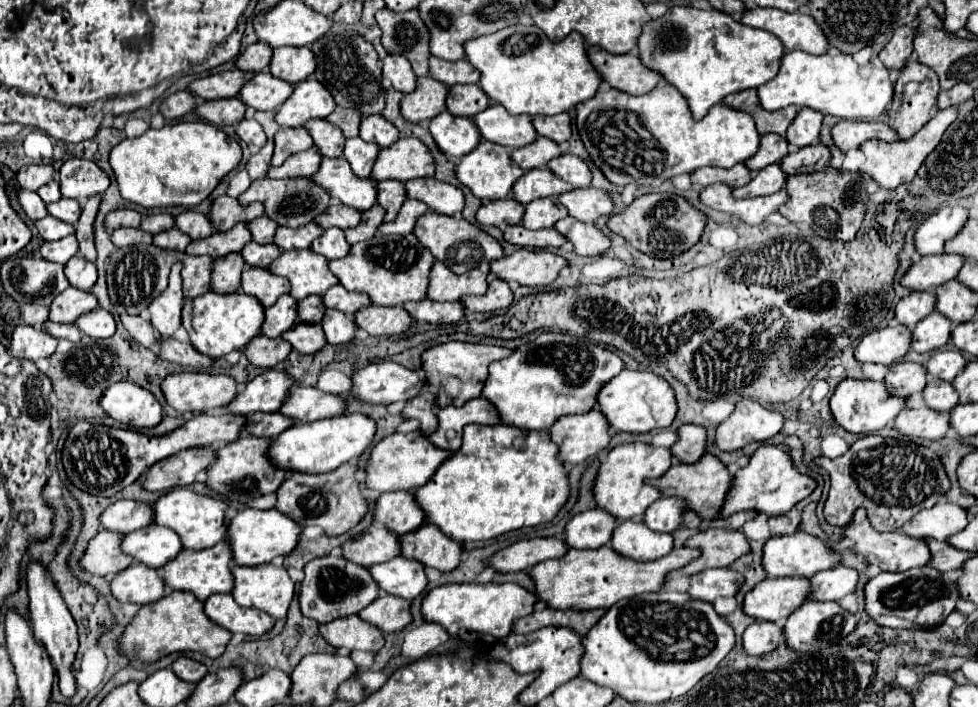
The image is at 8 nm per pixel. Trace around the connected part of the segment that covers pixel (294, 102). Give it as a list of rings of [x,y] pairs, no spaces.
[[[314,77],[294,85],[292,95],[276,111],[274,121],[282,127],[302,127],[310,119],[324,119],[336,109],[332,95]]]

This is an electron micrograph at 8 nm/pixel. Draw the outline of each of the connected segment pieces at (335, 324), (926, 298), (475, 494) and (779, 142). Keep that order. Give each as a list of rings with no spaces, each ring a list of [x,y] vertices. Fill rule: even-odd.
[[[326,309],[324,317],[320,321],[326,343],[330,345],[344,345],[354,339],[354,319],[344,315],[342,311],[336,309]]]
[[[912,291],[910,295],[902,297],[896,305],[896,319],[910,329],[916,327],[920,319],[930,315],[936,307],[936,295],[928,291]]]
[[[498,423],[498,425],[492,425],[492,427],[490,425],[466,425],[462,447],[440,465],[440,469],[434,473],[434,477],[424,487],[414,491],[414,497],[416,497],[418,505],[424,509],[426,521],[438,525],[450,539],[456,539],[456,541],[488,541],[488,539],[500,537],[508,531],[516,531],[516,529],[522,529],[522,527],[536,527],[536,525],[552,521],[570,497],[570,481],[568,481],[570,469],[558,459],[558,453],[560,453],[558,445],[550,439],[548,431],[530,431],[530,429],[520,429],[520,427],[506,425],[506,423]]]
[[[766,133],[760,137],[760,149],[756,151],[756,155],[752,159],[746,159],[744,165],[750,171],[760,171],[762,167],[766,167],[770,163],[778,163],[786,153],[788,153],[786,139],[780,135],[774,135],[774,133]]]

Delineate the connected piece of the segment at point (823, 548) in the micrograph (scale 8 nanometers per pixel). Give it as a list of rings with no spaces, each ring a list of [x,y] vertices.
[[[796,531],[792,535],[784,535],[784,537],[772,537],[764,545],[762,567],[766,569],[768,577],[812,577],[818,571],[838,567],[840,559],[842,559],[842,555],[838,551],[830,549],[822,539],[818,539],[806,531]]]

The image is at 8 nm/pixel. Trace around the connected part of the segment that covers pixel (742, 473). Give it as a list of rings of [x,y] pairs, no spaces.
[[[780,443],[780,445],[762,445],[756,449],[752,455],[750,463],[740,469],[734,477],[734,485],[730,489],[730,495],[720,511],[720,517],[730,517],[738,511],[748,511],[756,509],[764,515],[784,515],[788,513],[798,501],[806,499],[812,491],[816,489],[816,481],[808,475],[802,475],[790,455],[790,447]]]

